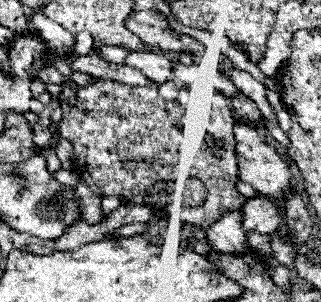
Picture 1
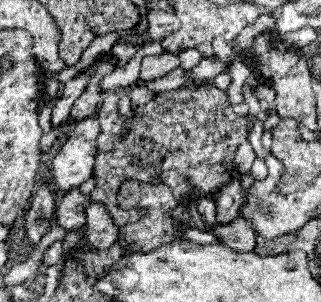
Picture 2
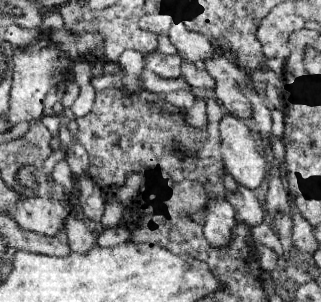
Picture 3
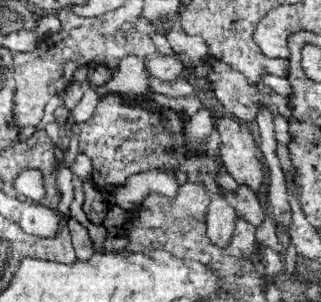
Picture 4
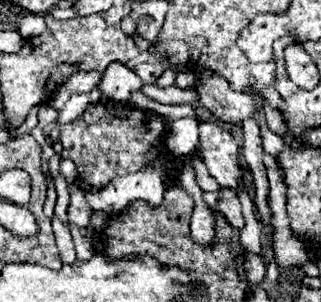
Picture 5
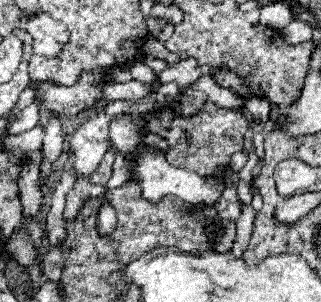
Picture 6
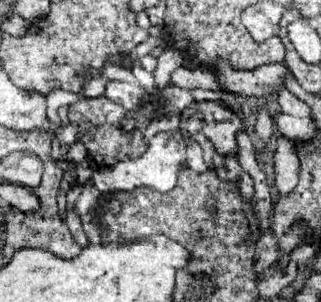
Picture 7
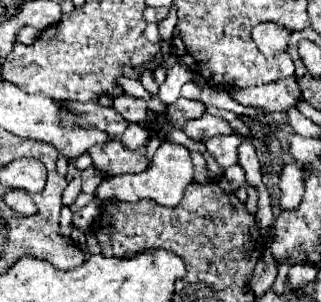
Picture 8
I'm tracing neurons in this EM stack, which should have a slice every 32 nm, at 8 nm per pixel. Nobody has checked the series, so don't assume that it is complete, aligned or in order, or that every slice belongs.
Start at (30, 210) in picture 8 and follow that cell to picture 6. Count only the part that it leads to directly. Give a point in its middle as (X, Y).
(287, 212)

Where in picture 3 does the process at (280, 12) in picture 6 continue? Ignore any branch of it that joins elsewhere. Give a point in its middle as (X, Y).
(54, 20)

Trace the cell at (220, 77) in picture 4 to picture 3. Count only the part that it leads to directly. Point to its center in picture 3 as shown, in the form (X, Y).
(227, 76)

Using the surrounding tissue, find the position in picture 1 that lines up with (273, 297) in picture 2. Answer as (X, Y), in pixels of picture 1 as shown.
(41, 296)

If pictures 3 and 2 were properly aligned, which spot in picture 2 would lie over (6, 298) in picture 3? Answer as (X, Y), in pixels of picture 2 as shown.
(314, 298)

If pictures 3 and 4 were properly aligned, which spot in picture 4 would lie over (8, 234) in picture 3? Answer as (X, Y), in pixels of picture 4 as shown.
(11, 241)

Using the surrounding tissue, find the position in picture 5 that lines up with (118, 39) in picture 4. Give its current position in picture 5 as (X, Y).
(104, 42)

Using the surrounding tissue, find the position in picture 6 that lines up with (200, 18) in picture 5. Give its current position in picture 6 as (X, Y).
(104, 11)

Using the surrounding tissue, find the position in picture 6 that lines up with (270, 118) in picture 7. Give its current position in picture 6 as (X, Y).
(44, 135)

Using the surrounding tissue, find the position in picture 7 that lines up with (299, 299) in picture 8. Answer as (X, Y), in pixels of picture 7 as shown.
(299, 281)

